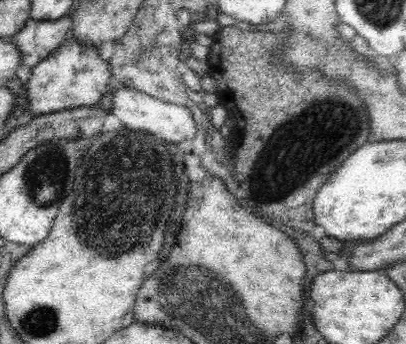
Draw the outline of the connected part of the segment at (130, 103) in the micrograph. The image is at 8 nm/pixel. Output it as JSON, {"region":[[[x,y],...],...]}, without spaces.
{"region":[[[112,81],[107,91],[110,89],[112,94],[111,113],[116,115],[121,121],[121,125],[132,129],[132,131],[142,131],[142,133],[152,133],[158,135],[168,142],[181,143],[186,139],[194,139],[197,134],[196,124],[190,110],[186,106],[168,104],[154,99],[151,95],[144,93],[136,88],[123,86],[114,88]]]}

